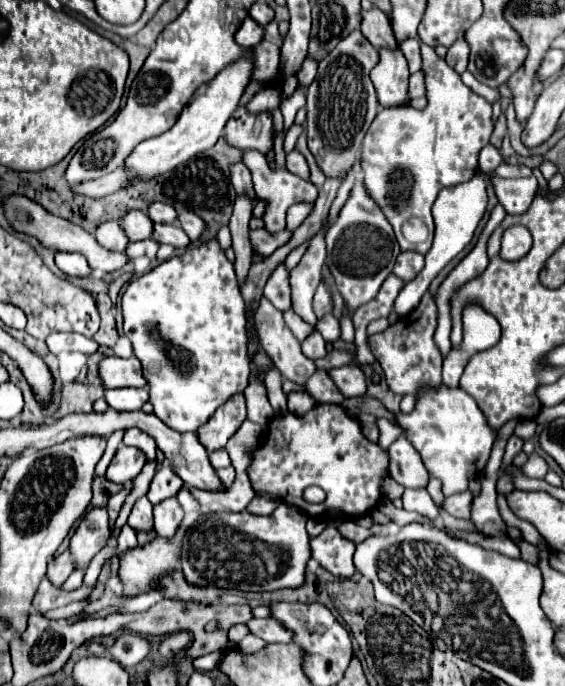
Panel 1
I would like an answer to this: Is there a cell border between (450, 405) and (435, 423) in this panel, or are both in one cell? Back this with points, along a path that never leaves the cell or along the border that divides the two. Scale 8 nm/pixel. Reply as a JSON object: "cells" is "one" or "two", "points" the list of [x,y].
{"cells":"one","points":[[444,414]]}

